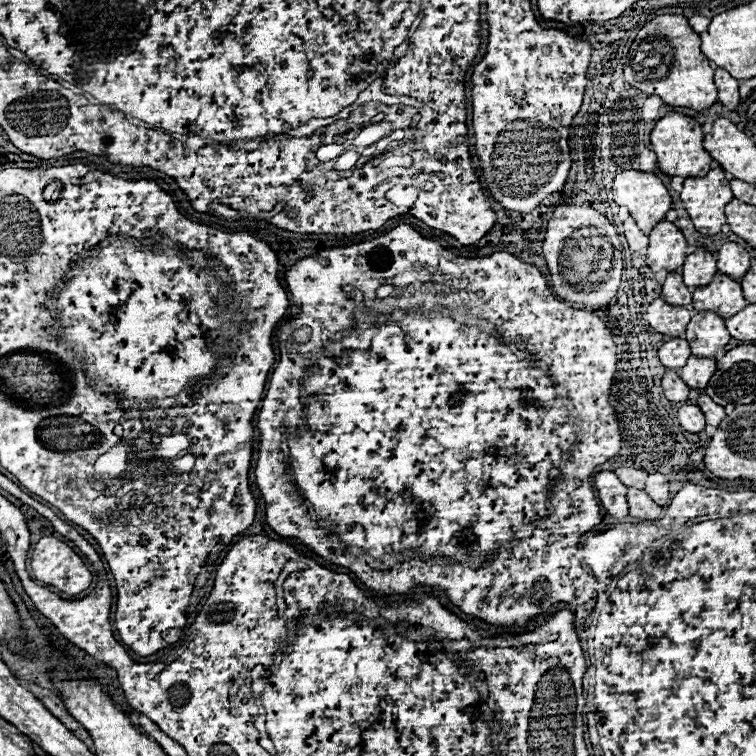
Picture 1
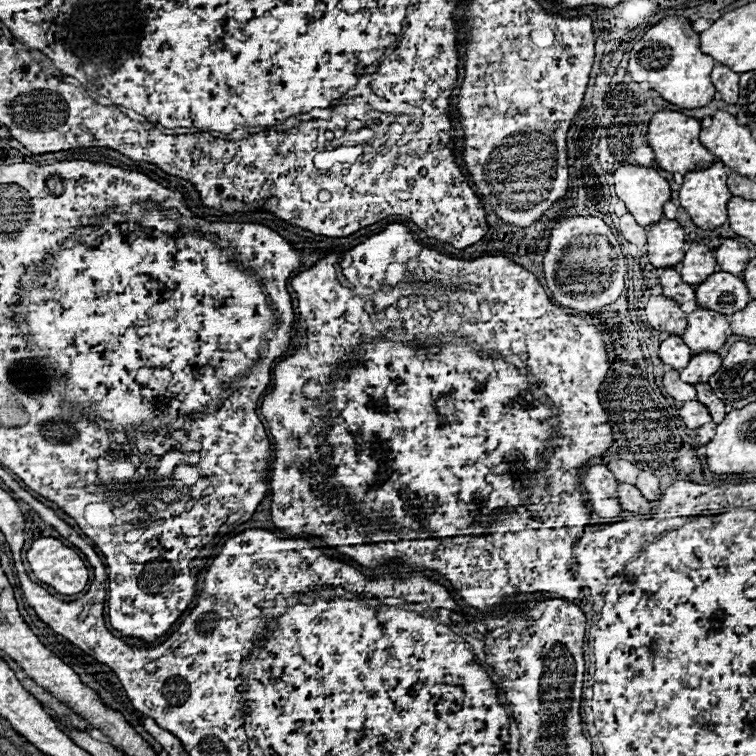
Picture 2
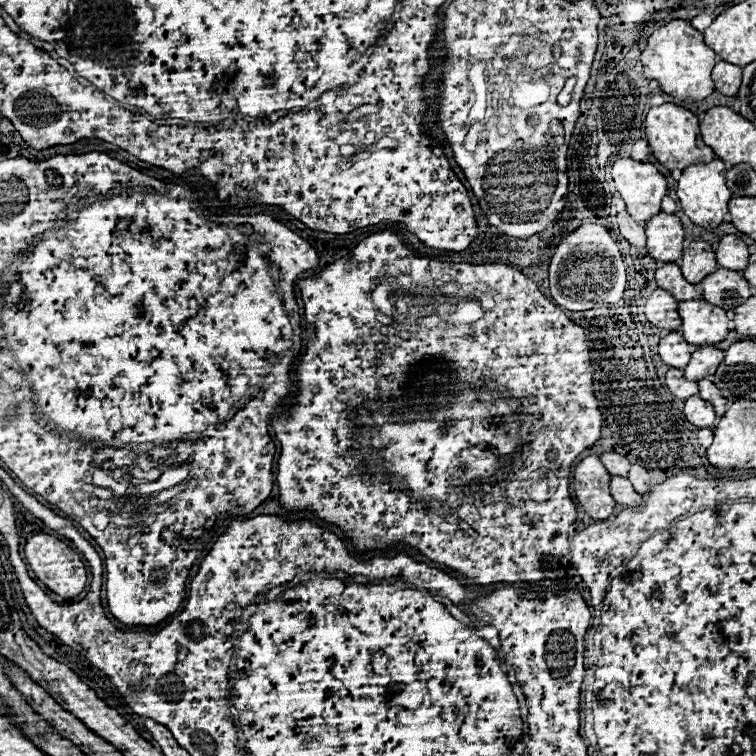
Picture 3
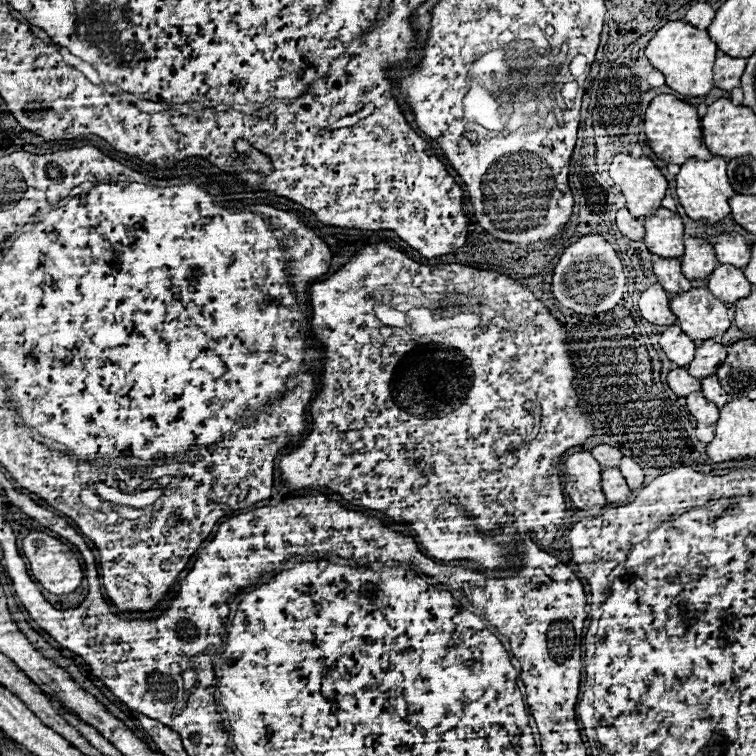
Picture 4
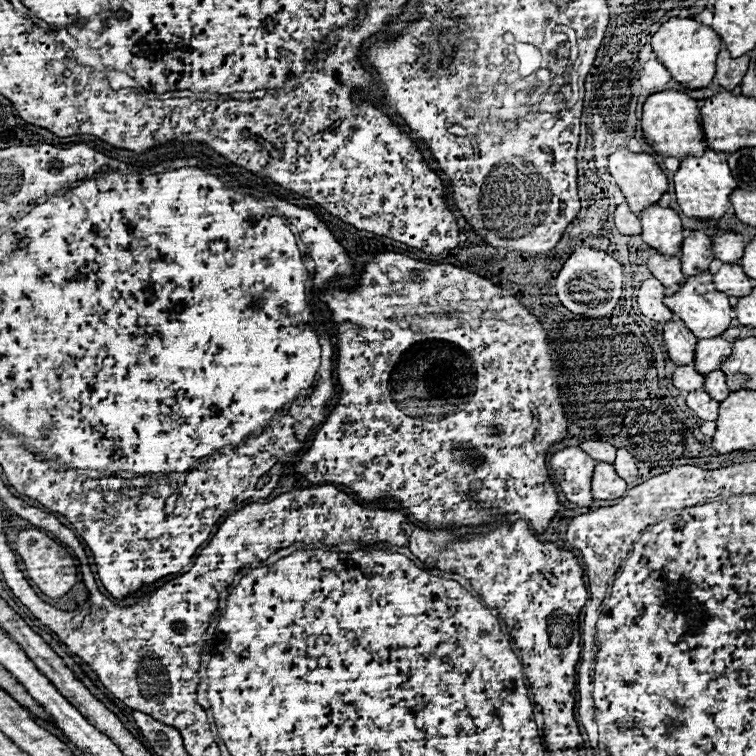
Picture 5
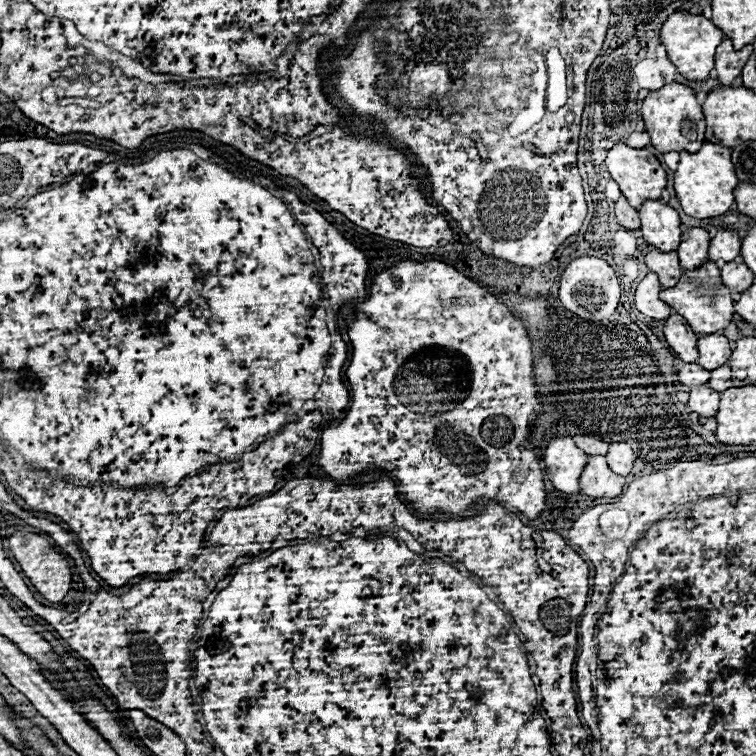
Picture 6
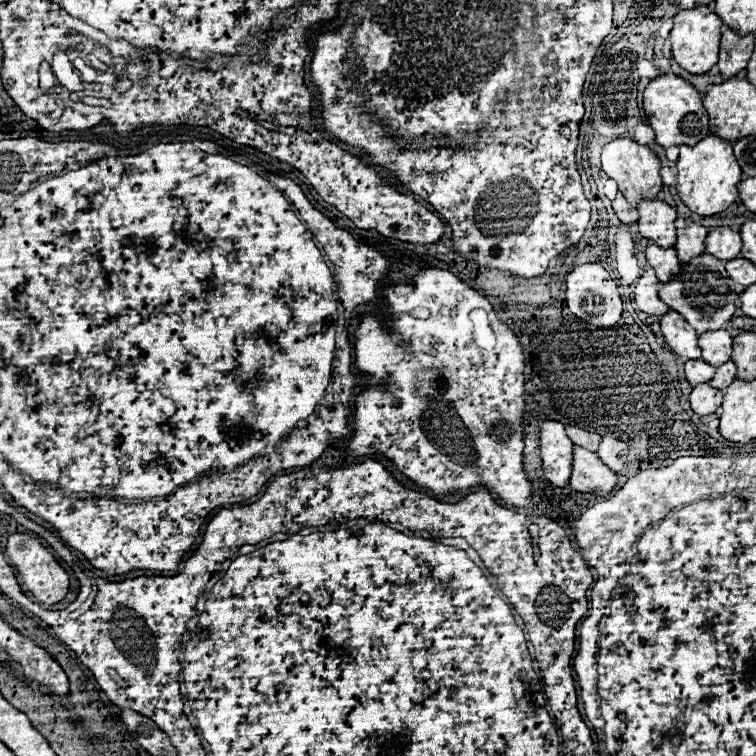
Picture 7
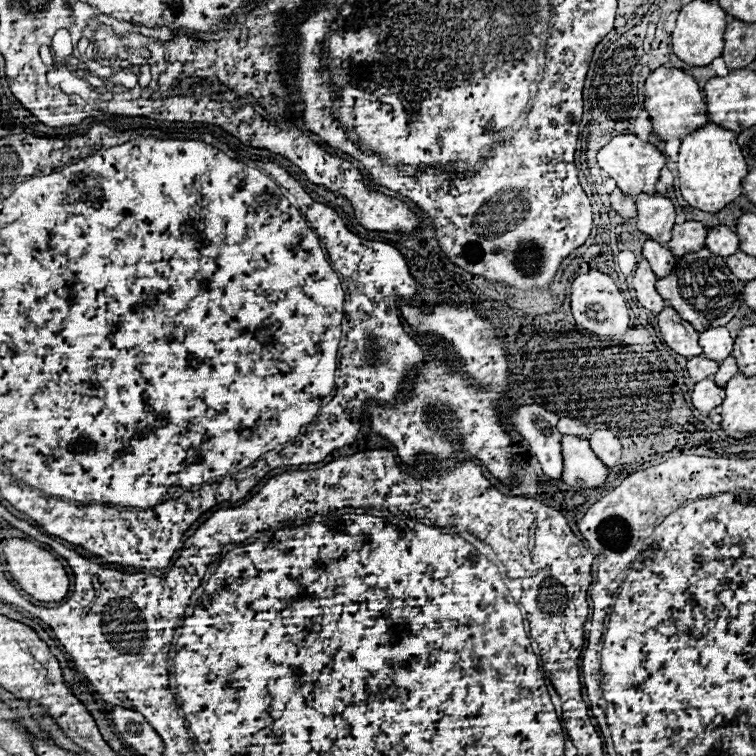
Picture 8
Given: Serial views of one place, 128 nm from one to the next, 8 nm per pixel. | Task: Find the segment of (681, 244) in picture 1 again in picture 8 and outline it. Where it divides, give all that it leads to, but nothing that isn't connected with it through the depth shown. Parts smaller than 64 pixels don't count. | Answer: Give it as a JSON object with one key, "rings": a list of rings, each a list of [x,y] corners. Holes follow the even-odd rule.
{"rings":[[[638,194],[636,198],[638,216],[636,226],[640,232],[648,234],[660,244],[666,244],[670,240],[670,232],[674,226],[674,204],[666,196],[650,196],[650,194]]]}

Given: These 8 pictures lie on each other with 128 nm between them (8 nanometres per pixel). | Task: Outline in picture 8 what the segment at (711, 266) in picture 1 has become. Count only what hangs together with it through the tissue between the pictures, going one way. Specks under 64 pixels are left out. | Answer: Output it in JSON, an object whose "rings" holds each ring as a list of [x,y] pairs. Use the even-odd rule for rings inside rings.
{"rings":[[[688,220],[684,224],[676,224],[672,230],[672,240],[666,244],[676,256],[682,256],[686,252],[694,252],[704,248],[706,238],[706,226],[702,222]]]}

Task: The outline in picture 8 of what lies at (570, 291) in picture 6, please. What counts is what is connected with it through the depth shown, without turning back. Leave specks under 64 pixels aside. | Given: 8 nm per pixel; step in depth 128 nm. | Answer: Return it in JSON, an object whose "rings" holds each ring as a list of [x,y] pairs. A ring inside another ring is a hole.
{"rings":[[[590,270],[588,274],[578,274],[576,280],[572,282],[570,300],[572,300],[572,314],[574,314],[574,320],[578,322],[578,326],[598,334],[601,338],[614,338],[625,334],[630,324],[628,306],[626,306],[626,300],[622,296],[622,292],[616,288],[616,284],[614,284],[614,280],[610,276],[606,276],[606,274],[598,272],[598,270]]]}

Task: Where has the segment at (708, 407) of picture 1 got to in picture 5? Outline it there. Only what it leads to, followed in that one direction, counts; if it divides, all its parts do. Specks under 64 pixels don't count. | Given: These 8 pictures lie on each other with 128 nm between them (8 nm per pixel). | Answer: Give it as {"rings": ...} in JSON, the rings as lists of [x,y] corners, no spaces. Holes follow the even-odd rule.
{"rings":[[[714,370],[710,374],[706,374],[706,382],[704,382],[704,390],[718,402],[722,402],[726,398],[726,394],[730,392],[726,386],[726,376],[722,370]]]}

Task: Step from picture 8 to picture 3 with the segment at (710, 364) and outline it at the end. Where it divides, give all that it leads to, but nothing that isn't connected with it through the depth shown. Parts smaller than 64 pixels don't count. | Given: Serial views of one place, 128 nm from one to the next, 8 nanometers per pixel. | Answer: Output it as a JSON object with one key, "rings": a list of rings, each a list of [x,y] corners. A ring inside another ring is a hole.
{"rings":[[[670,368],[668,370],[668,374],[666,374],[666,386],[680,400],[686,400],[686,398],[698,394],[698,384],[692,382],[692,380],[686,380],[684,372],[678,370],[678,368]]]}

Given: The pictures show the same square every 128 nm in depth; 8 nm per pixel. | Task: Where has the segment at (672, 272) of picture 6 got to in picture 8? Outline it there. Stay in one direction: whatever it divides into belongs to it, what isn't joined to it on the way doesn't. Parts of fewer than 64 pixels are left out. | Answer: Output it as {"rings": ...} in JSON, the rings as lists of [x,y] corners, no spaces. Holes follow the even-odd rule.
{"rings":[[[646,240],[642,252],[644,252],[644,258],[650,262],[650,266],[652,266],[654,274],[656,274],[658,278],[670,274],[670,270],[674,268],[676,256],[674,256],[666,246],[658,244],[656,240]]]}

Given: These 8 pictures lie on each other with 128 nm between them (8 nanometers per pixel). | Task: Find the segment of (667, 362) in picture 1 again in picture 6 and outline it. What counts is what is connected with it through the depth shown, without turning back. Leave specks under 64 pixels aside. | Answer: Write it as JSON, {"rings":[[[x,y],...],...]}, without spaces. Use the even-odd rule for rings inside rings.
{"rings":[[[670,314],[664,322],[664,336],[674,354],[684,362],[698,360],[698,336],[690,330],[688,322],[680,314]]]}

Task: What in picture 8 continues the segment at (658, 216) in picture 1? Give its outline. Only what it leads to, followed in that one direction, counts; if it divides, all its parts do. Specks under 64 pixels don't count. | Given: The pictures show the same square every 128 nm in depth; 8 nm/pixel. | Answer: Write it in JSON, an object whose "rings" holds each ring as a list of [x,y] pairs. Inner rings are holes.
{"rings":[[[618,134],[598,152],[598,166],[606,170],[610,178],[616,180],[618,188],[624,194],[656,194],[656,182],[660,178],[660,170],[666,166],[666,156],[654,144],[642,142],[636,134]]]}

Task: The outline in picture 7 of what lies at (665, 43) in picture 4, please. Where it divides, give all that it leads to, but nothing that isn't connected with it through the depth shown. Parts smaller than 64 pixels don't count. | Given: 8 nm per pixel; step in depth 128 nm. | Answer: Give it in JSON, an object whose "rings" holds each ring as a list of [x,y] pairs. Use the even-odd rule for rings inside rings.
{"rings":[[[696,6],[690,10],[680,10],[674,16],[674,26],[670,32],[674,60],[684,70],[688,70],[692,74],[706,74],[718,62],[720,34],[722,34],[722,20],[708,6]]]}

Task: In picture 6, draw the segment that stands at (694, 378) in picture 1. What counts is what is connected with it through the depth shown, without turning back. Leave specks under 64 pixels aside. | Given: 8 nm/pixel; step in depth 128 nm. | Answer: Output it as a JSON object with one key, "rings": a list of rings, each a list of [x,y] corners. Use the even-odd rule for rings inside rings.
{"rings":[[[708,334],[698,340],[700,358],[698,364],[706,366],[706,370],[714,370],[730,360],[732,346],[730,340],[724,334]]]}

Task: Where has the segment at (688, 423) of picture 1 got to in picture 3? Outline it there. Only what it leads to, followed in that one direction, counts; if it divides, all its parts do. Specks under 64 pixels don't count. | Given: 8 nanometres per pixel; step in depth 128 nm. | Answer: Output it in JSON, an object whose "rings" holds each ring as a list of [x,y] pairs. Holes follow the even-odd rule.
{"rings":[[[694,396],[694,398],[688,398],[686,400],[686,406],[684,406],[684,414],[686,418],[698,426],[698,428],[708,428],[714,424],[714,418],[716,418],[716,412],[714,412],[714,406],[710,406],[710,402]]]}

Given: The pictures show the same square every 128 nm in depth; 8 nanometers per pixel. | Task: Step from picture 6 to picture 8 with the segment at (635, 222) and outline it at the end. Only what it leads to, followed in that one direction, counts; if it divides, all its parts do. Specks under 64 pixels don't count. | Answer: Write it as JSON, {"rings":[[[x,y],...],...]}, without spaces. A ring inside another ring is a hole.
{"rings":[[[614,190],[610,194],[610,202],[612,202],[612,208],[622,216],[622,218],[634,218],[636,214],[636,200],[634,196],[628,196],[624,194],[622,190]]]}

